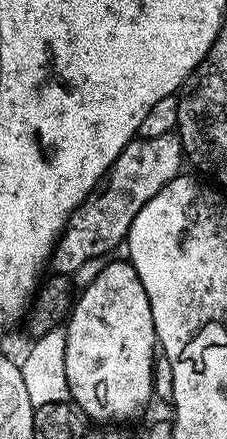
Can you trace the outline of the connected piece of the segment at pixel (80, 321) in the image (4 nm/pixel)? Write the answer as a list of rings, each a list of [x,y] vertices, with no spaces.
[[[128,259],[112,260],[102,263],[97,277],[80,289],[64,325],[69,394],[72,403],[93,422],[125,422],[121,420],[139,415],[149,400],[154,399],[153,348],[155,352],[158,343],[151,318],[151,302],[147,298],[147,290],[143,290],[143,282],[139,282],[139,274],[135,274]]]

